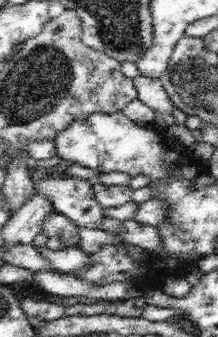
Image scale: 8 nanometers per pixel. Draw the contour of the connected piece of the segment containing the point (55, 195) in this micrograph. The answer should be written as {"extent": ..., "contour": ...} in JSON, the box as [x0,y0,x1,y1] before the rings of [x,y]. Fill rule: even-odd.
{"extent":[26,163,109,230],"contour":[[[36,163],[26,164],[26,171],[33,183],[36,195],[48,200],[52,204],[53,210],[68,216],[83,230],[103,230],[101,226],[109,218],[109,214],[99,203],[94,185],[88,179],[75,176],[75,174],[47,171],[45,167],[38,166]]]}

